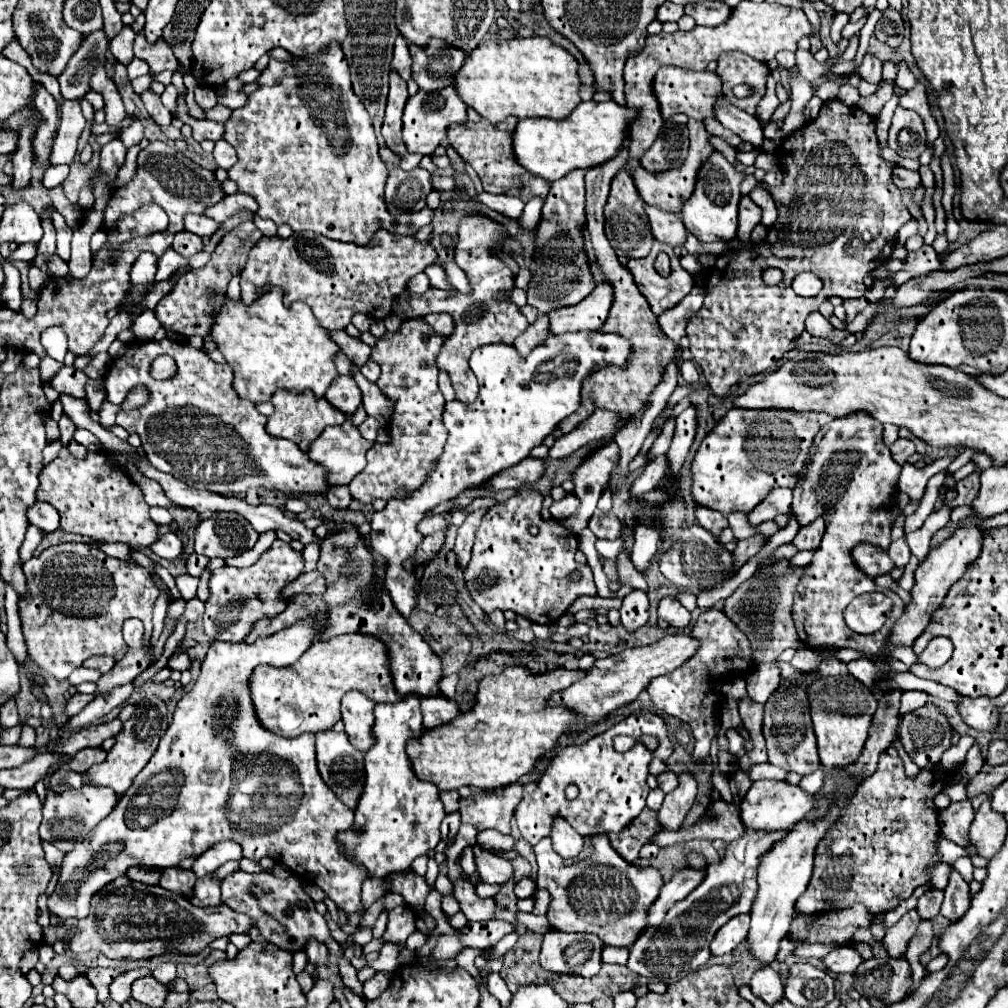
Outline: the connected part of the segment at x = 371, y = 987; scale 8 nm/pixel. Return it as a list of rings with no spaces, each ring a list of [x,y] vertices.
[[[377,973],[375,977],[371,977],[363,987],[365,987],[365,997],[367,999],[375,999],[377,995],[381,995],[383,993],[383,989],[389,985],[389,981],[391,981],[391,975],[387,975],[387,973]]]

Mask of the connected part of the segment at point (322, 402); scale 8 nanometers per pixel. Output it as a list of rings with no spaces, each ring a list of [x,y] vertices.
[[[277,391],[271,403],[275,405],[275,413],[267,421],[267,431],[273,437],[283,437],[297,443],[299,447],[303,447],[303,451],[309,451],[311,443],[323,433],[327,425],[343,425],[347,419],[343,413],[335,411],[335,407],[327,403],[327,399],[317,399],[311,391]]]

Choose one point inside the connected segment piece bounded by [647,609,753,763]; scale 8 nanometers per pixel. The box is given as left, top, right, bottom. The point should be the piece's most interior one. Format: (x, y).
(691, 693)

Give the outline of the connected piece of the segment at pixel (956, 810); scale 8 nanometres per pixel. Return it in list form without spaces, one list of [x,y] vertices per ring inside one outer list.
[[[967,799],[961,803],[951,803],[945,811],[939,813],[941,835],[959,847],[965,847],[969,851],[969,857],[975,857],[975,845],[969,843],[969,825],[973,817],[975,811]]]

